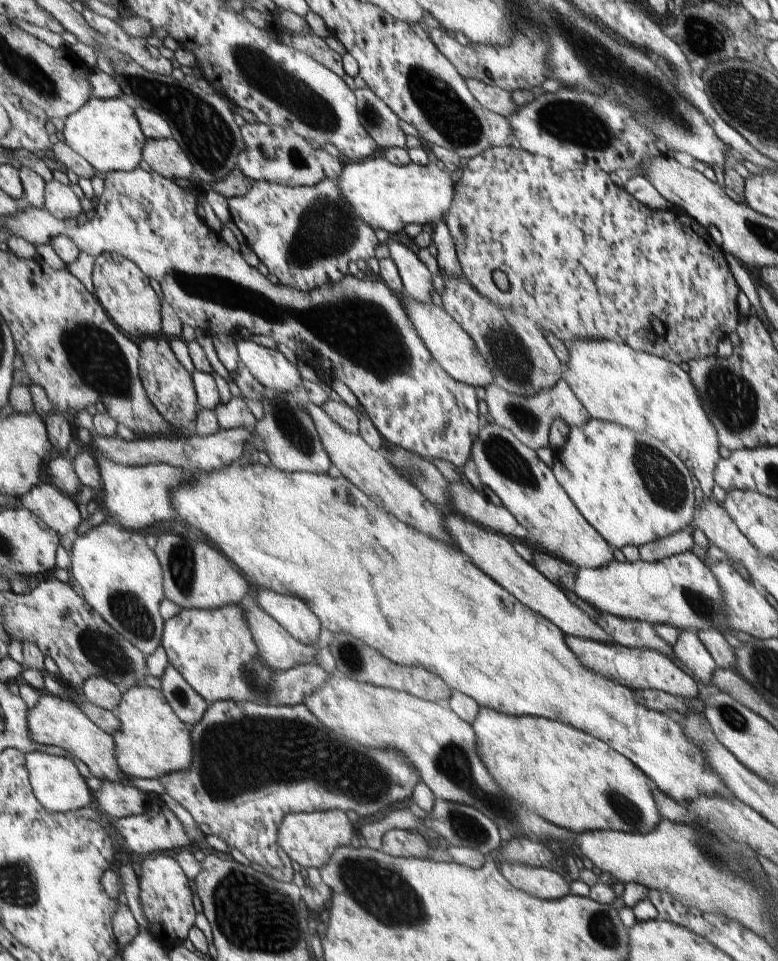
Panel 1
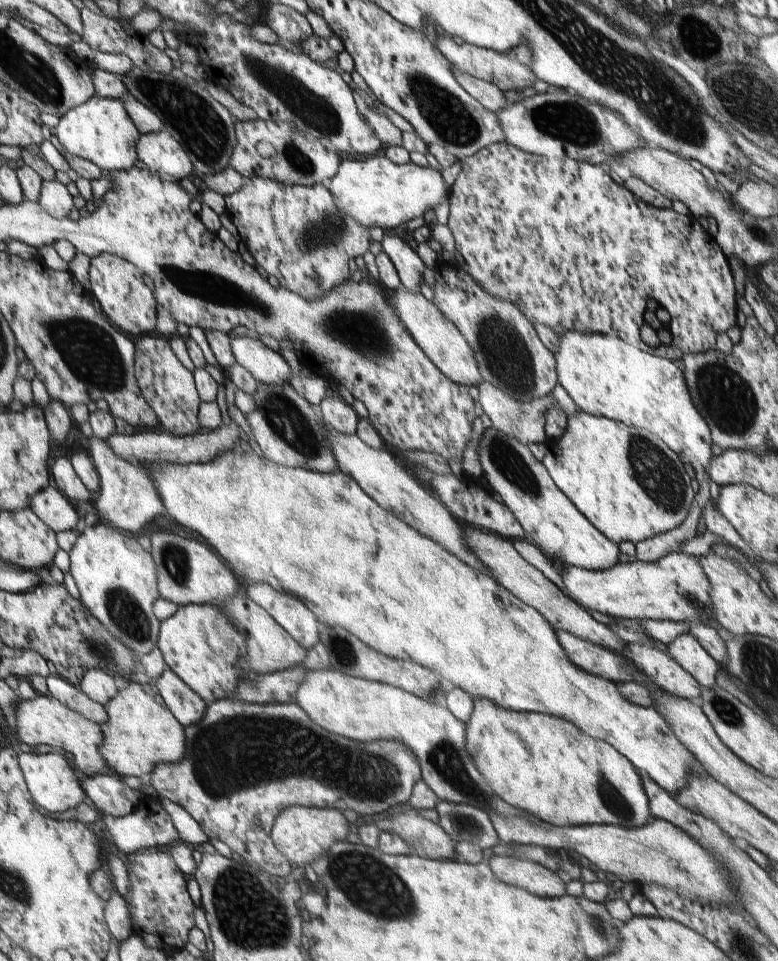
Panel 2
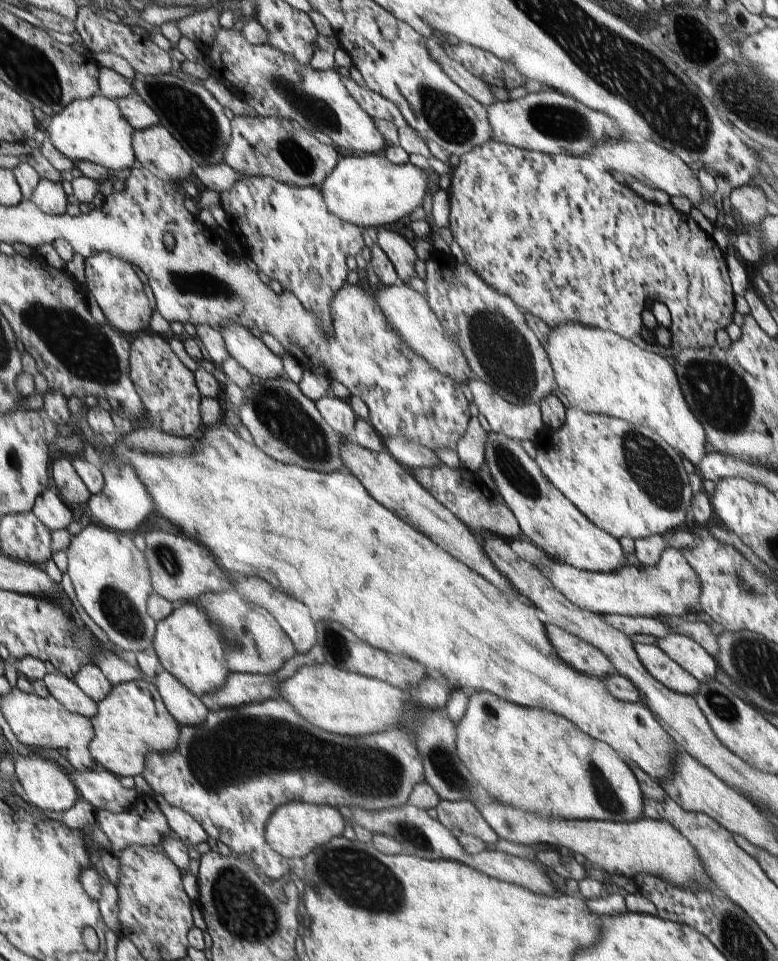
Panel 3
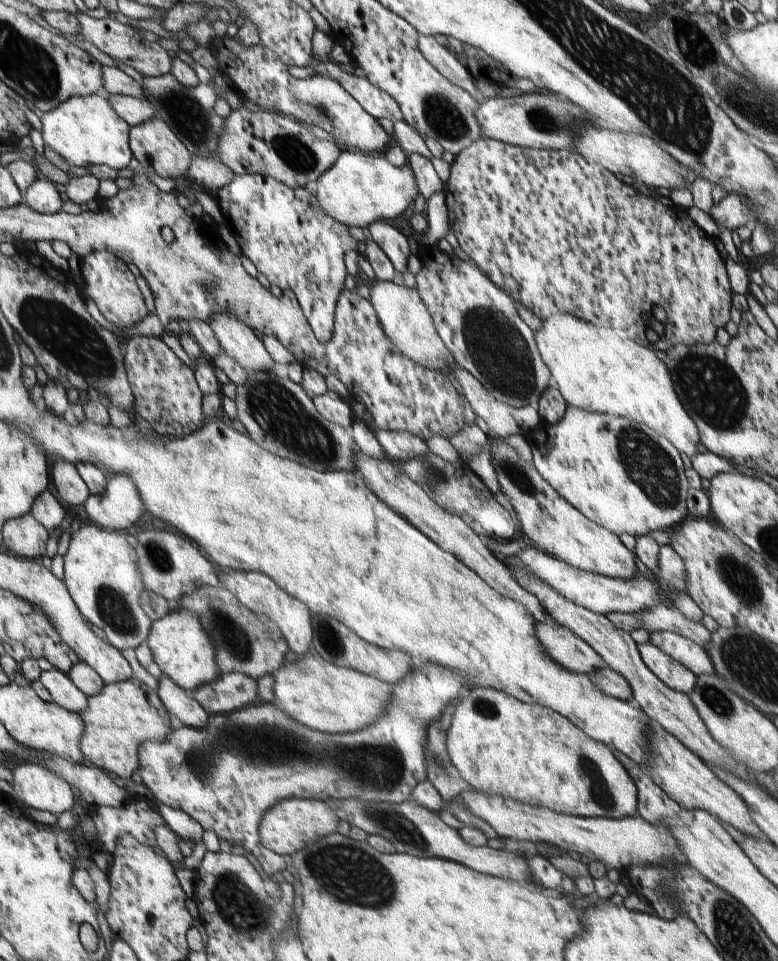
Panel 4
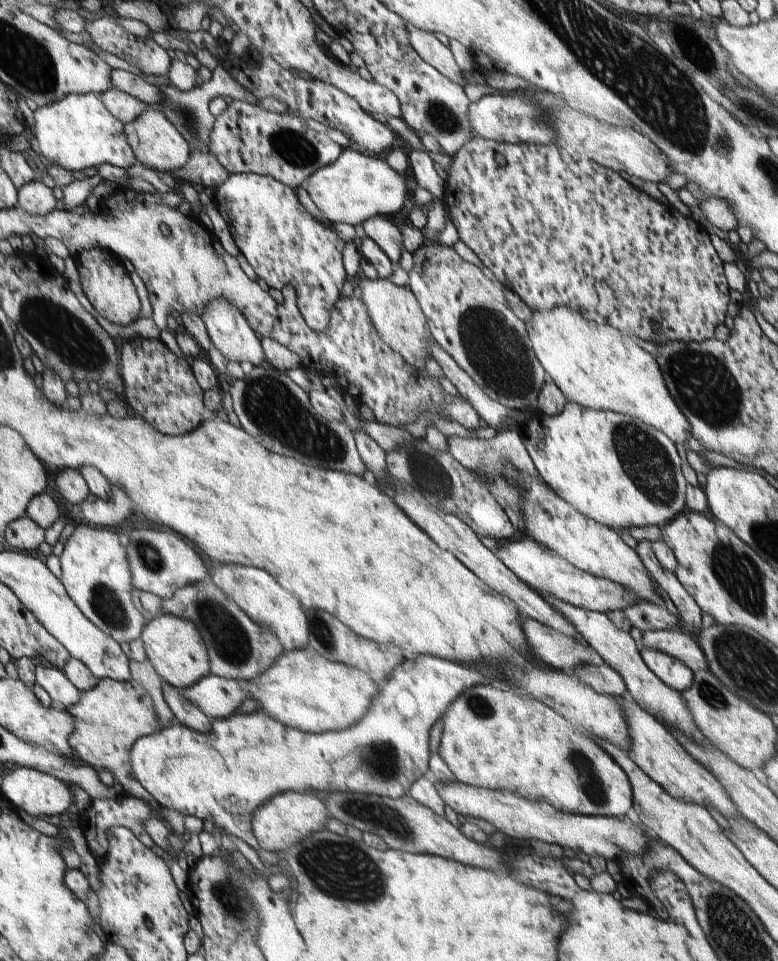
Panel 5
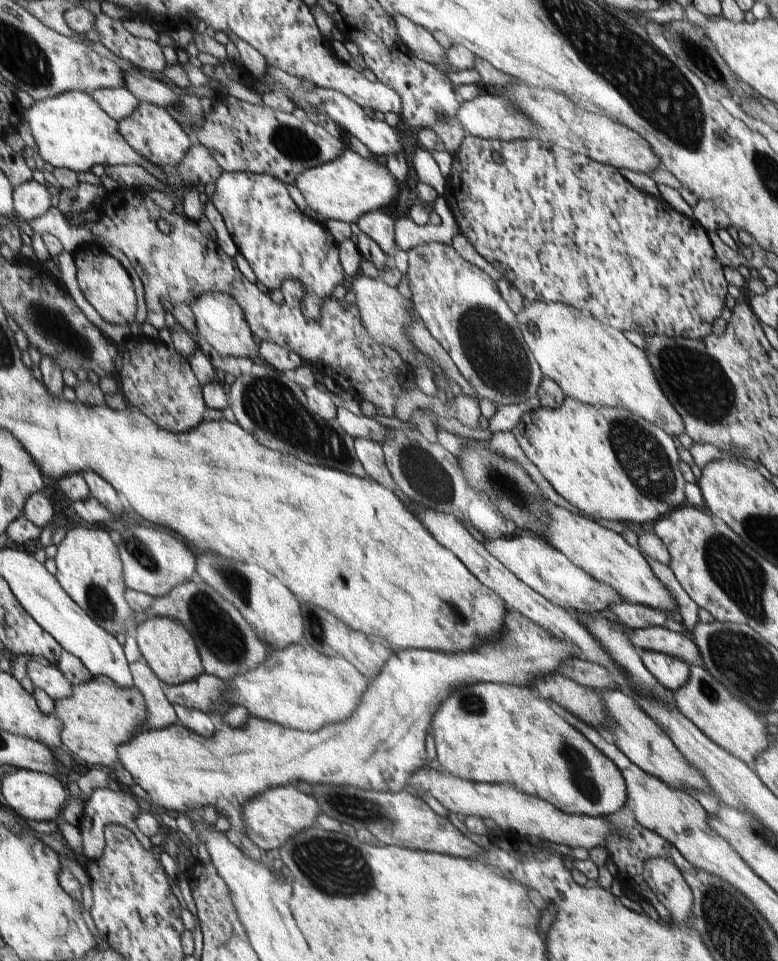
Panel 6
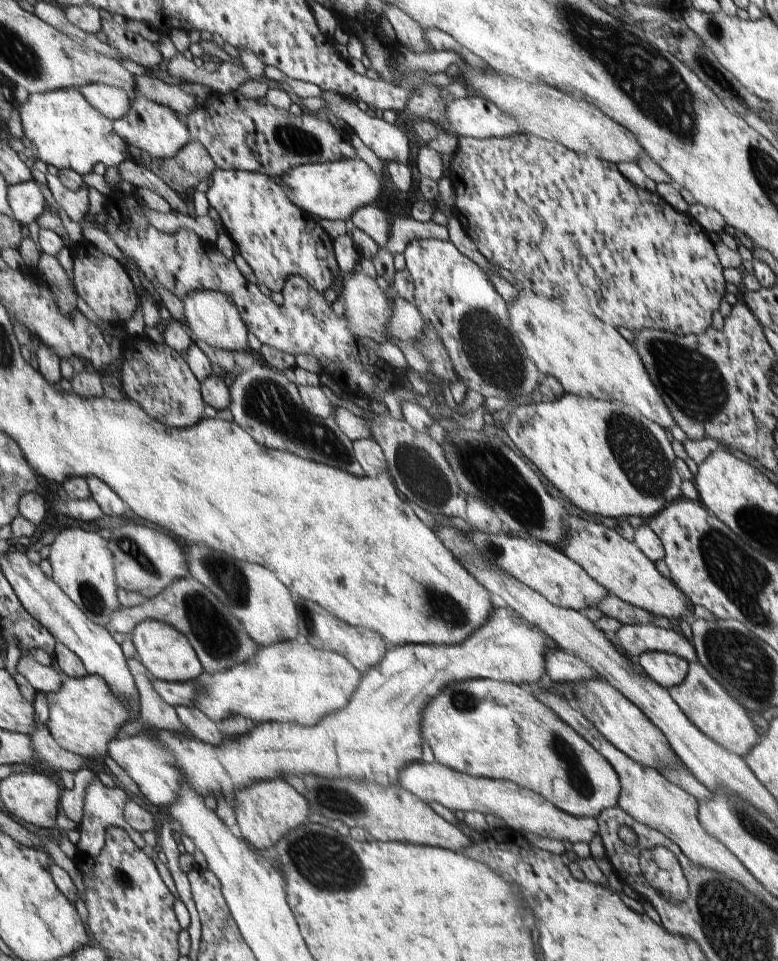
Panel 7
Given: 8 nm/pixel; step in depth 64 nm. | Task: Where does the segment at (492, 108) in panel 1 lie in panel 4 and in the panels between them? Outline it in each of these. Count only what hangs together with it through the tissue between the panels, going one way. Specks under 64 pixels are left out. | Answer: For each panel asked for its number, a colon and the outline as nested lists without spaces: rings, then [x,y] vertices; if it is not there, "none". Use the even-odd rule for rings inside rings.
2: [[[451,66],[451,70],[453,70],[453,76],[457,78],[457,82],[459,82],[483,108],[487,108],[489,112],[497,112],[497,110],[501,110],[501,108],[507,106],[507,102],[505,102],[505,98],[503,98],[503,92],[501,92],[495,84],[489,84],[489,82],[485,82],[485,80],[479,80],[479,78],[475,78],[475,76],[469,76],[469,74],[461,72],[461,70],[455,70],[453,66]]]
3: [[[431,36],[429,40],[425,40],[425,42],[427,42],[427,48],[429,48],[431,58],[441,66],[441,70],[443,70],[461,90],[465,90],[469,96],[473,96],[477,102],[481,102],[485,108],[495,102],[493,94],[489,92],[489,86],[487,86],[481,78],[477,78],[477,76],[473,76],[469,70],[465,70],[465,68],[463,68],[459,62],[455,62],[449,54],[445,54],[445,48],[439,46],[433,36]]]
4: [[[417,32],[417,48],[425,56],[425,60],[429,64],[433,64],[433,68],[437,68],[437,72],[441,72],[441,76],[445,76],[449,82],[453,82],[455,86],[459,86],[467,94],[477,92],[477,88],[473,86],[475,78],[467,72],[467,68],[463,68],[459,64],[453,50],[441,46],[435,40],[435,36],[423,36],[421,32]]]

